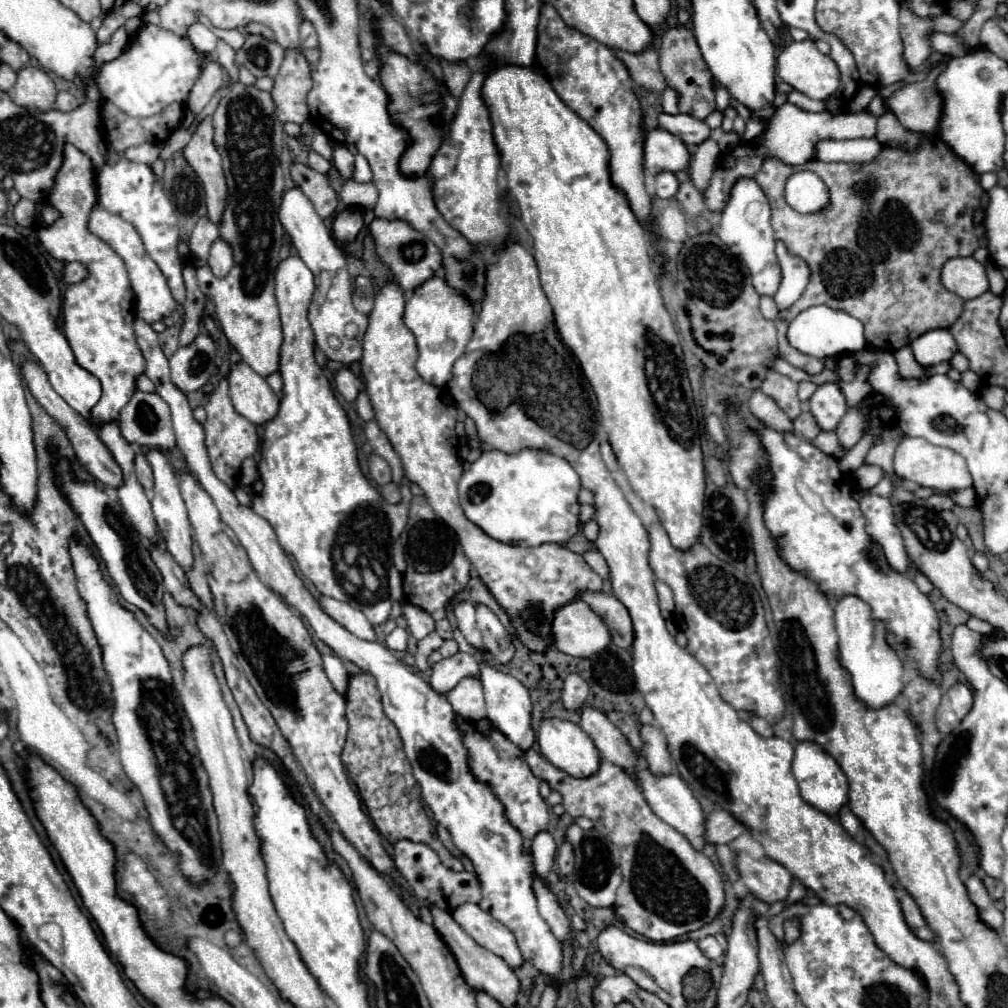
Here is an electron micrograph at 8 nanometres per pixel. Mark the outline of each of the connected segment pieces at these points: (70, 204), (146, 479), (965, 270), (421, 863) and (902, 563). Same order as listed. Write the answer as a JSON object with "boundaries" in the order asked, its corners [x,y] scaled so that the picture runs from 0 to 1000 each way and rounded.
{"boundaries":[[[[64,144],[64,160],[55,176],[55,186],[51,189],[51,193],[47,195],[47,199],[59,207],[61,215],[49,223],[49,225],[41,225],[35,229],[35,235],[41,239],[41,243],[47,247],[49,253],[53,253],[57,259],[78,259],[86,265],[88,275],[82,277],[80,281],[70,283],[64,289],[64,297],[63,297],[63,328],[68,336],[68,342],[74,350],[76,360],[86,366],[88,370],[96,372],[100,376],[102,382],[102,394],[100,398],[92,404],[90,408],[90,418],[88,422],[100,422],[106,418],[116,418],[118,416],[118,408],[126,402],[126,398],[130,396],[130,392],[134,390],[134,378],[136,374],[144,368],[144,356],[136,344],[134,332],[132,332],[132,316],[134,316],[134,299],[132,299],[132,289],[126,277],[126,269],[122,259],[118,257],[118,253],[98,235],[94,235],[92,231],[88,231],[86,227],[86,217],[90,207],[96,201],[96,184],[94,184],[94,172],[90,166],[90,160],[86,154],[82,154],[78,148],[74,148],[72,144]]],[[[136,449],[136,453],[134,453],[134,467],[136,467],[136,475],[138,475],[138,479],[144,483],[144,487],[150,491],[150,487],[152,487],[152,469],[150,469],[150,461],[148,461],[148,457],[146,457],[146,453],[144,453],[144,449]]],[[[965,255],[941,257],[936,263],[934,279],[943,291],[951,293],[957,299],[967,297],[969,293],[975,293],[981,287],[977,263],[967,259]]],[[[396,834],[392,836],[392,860],[394,864],[404,872],[404,876],[410,880],[412,888],[416,892],[422,892],[438,902],[443,902],[443,904],[449,904],[451,900],[455,900],[457,896],[475,896],[477,892],[477,882],[475,882],[475,874],[471,870],[471,866],[463,866],[463,864],[447,864],[443,862],[434,846],[426,840],[426,838],[420,838],[420,836],[410,836],[410,834]]],[[[858,491],[852,497],[854,509],[858,511],[858,527],[862,527],[862,533],[874,541],[880,559],[890,566],[898,568],[902,563],[900,547],[896,541],[896,533],[888,521],[884,499],[880,493],[872,491]]]]}

